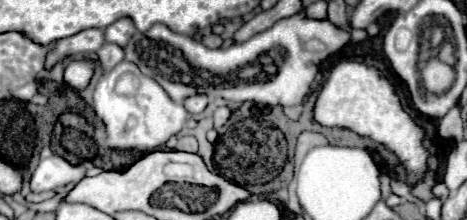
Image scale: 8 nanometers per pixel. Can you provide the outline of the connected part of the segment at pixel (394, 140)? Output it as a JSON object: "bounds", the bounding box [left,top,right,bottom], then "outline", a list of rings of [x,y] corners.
{"bounds":[314,59,428,182],"outline":[[[343,59],[332,67],[328,80],[322,86],[322,92],[316,100],[314,120],[330,128],[350,128],[360,136],[368,136],[378,144],[386,146],[412,172],[412,182],[426,172],[428,152],[422,146],[422,128],[402,110],[400,98],[394,94],[392,84],[386,78],[382,78],[382,74],[376,68],[370,68],[364,62]]]}

